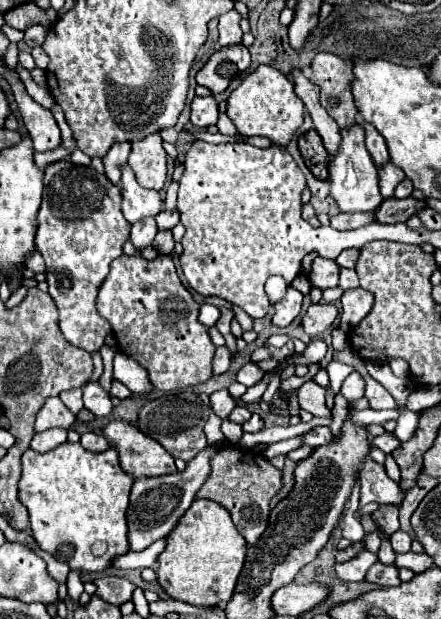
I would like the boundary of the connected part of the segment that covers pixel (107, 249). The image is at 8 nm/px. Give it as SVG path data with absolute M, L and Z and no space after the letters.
M59 160L47 164L45 172L45 190L43 202L39 208L39 228L35 236L35 248L41 252L47 264L47 284L49 294L59 310L59 328L67 342L87 352L95 352L103 346L105 338L113 334L111 324L97 314L95 302L103 280L111 270L111 262L123 254L123 244L129 238L131 224L123 218L121 212L121 188L115 186L105 174L97 172L93 166L73 164L69 160Z

